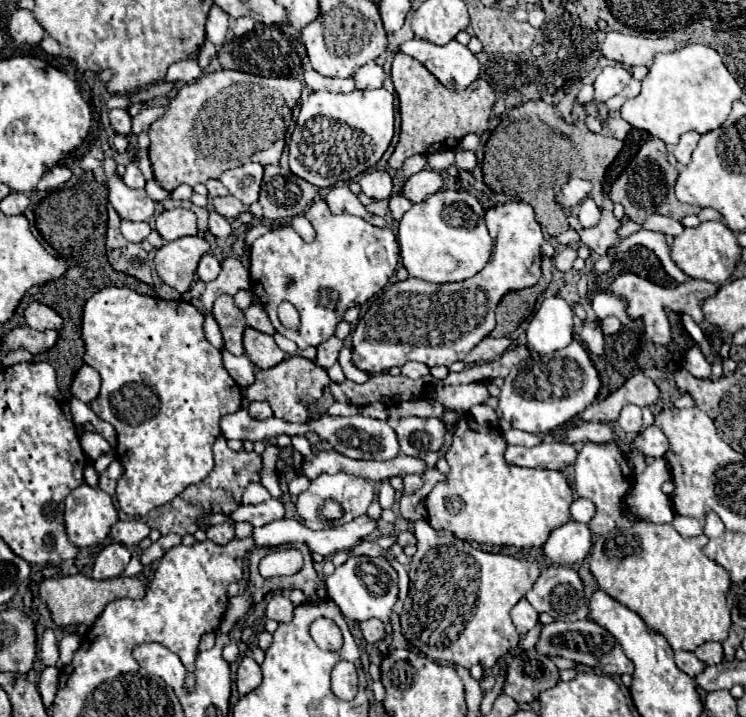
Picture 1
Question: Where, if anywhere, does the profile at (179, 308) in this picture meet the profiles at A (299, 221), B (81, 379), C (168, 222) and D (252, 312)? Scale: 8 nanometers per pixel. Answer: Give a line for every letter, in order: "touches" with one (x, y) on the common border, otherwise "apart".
A: apart
B: touches (100, 379)
C: apart
D: apart

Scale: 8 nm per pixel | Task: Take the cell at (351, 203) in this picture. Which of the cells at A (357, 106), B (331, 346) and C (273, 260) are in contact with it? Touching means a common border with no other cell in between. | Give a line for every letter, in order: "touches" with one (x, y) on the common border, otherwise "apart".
A: touches (335, 184)
B: apart
C: touches (361, 217)

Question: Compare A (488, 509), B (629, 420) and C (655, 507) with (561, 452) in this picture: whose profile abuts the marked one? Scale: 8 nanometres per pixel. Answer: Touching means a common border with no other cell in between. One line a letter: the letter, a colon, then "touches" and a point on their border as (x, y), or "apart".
A: touches (528, 467)
B: apart
C: apart

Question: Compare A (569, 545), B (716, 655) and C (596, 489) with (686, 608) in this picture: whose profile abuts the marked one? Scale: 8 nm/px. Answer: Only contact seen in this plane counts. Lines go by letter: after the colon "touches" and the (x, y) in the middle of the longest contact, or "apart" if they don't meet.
A: touches (590, 550)
B: touches (708, 641)
C: touches (615, 529)

